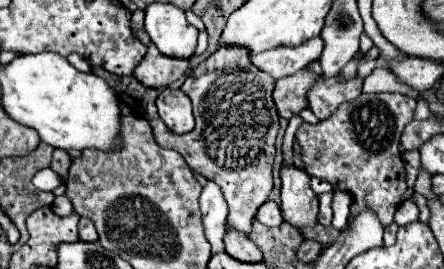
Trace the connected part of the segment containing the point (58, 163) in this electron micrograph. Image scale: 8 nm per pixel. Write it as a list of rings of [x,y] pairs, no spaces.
[[[55,148],[55,150],[53,150],[53,162],[51,162],[51,168],[53,168],[57,174],[61,174],[63,180],[67,178],[69,164],[71,164],[71,156],[69,156],[65,150]]]

